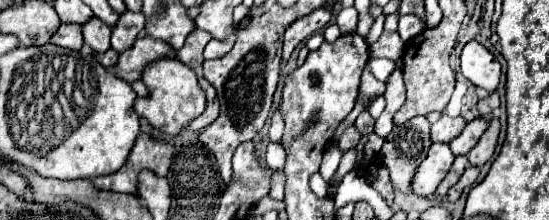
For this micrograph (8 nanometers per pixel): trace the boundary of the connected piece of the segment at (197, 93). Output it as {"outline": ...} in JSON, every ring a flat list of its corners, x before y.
{"outline":[[160,60,158,64,152,64,150,68,146,68,142,80,150,88,150,98,138,98,134,110,138,112,138,116,144,116,154,128,168,136,178,136,180,130,186,128,194,118,198,118,206,108,206,94,202,92,196,74,180,60]]}

